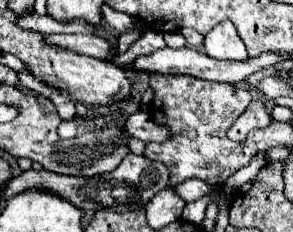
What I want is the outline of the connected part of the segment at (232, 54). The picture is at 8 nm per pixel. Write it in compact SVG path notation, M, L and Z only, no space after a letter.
M230 21L218 23L204 39L204 49L206 55L212 59L238 59L244 61L248 59L246 45L238 35L238 29Z

